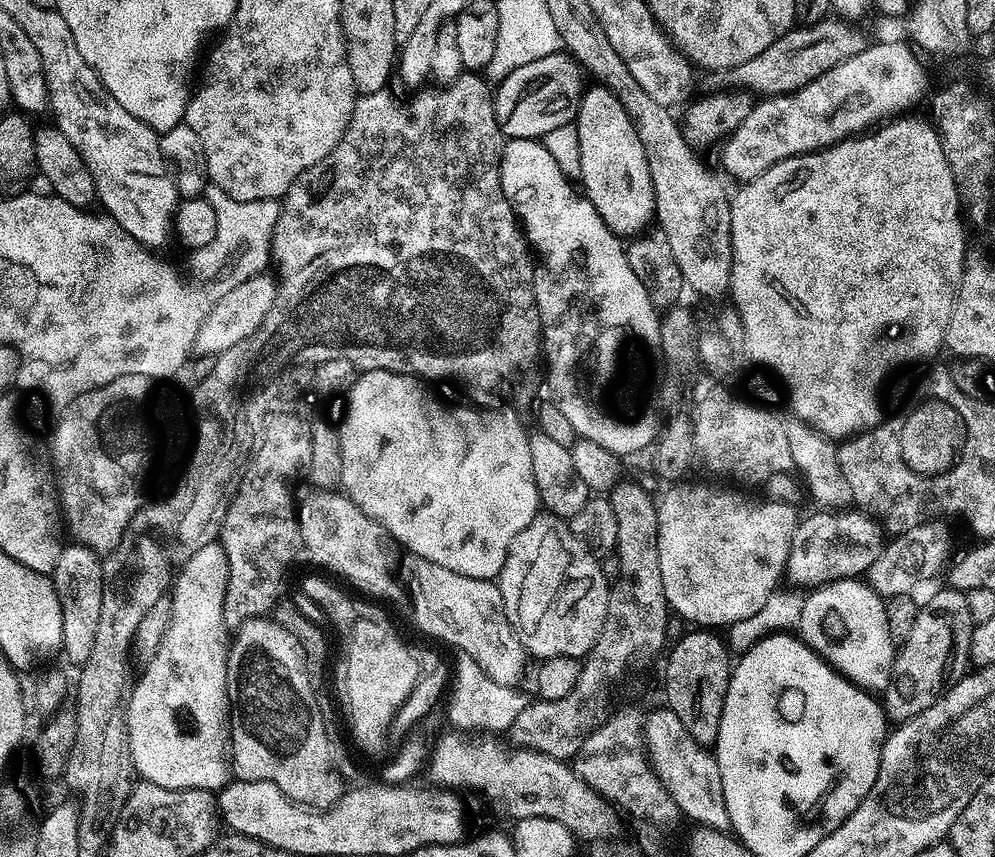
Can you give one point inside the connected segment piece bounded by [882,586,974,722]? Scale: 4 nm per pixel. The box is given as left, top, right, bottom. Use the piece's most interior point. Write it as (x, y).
(941, 638)

